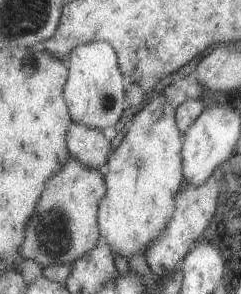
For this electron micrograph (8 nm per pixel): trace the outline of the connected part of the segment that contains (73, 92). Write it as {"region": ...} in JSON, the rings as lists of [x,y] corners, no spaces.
{"region":[[[94,41],[73,48],[68,56],[69,79],[65,86],[65,99],[74,123],[104,130],[116,126],[127,108],[128,81],[121,71],[119,56],[112,44]]]}

